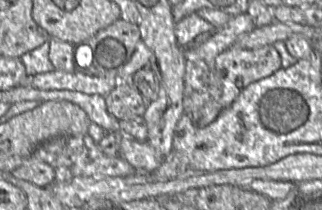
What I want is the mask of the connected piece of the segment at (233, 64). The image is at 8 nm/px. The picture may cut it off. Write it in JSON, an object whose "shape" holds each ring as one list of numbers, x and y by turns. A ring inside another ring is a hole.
{"shape":[[273,45,255,49,229,47,219,53,212,63,202,59,186,61,183,92,185,114,207,103,217,103,221,109,228,108,249,84,266,78,281,69,281,57]]}

